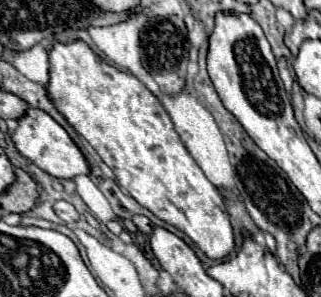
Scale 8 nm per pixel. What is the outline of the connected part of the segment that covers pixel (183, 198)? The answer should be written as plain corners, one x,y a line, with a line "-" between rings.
81,39
55,43
49,53
47,95
139,205
183,231
209,259
231,253
233,229
217,187
187,153
161,101
135,75
109,65

